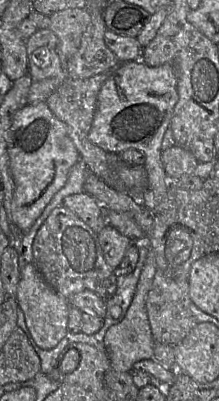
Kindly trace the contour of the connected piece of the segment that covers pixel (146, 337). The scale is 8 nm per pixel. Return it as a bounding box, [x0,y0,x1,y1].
[104,249,157,372]

